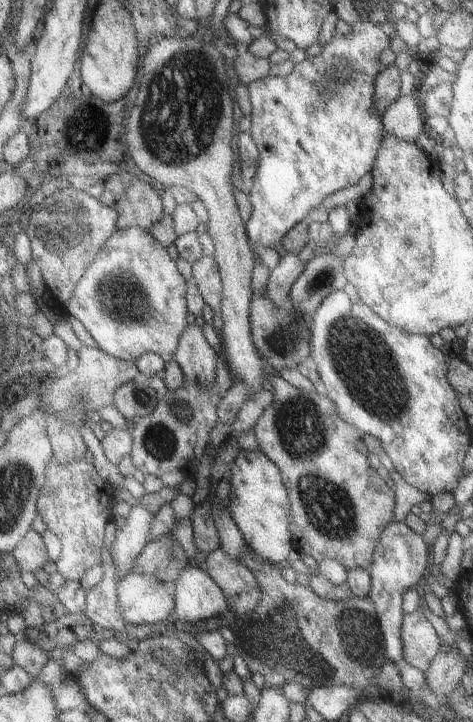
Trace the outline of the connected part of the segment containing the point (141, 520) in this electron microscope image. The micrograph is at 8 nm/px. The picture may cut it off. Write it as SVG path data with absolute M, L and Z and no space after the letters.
M137 502L130 507L125 525L117 529L109 553L118 580L130 572L135 558L145 547L151 520L155 515Z

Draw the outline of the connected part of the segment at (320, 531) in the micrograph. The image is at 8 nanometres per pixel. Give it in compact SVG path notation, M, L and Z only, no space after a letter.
M277 376L269 377L271 388L273 389L271 393L273 394L273 400L271 404L261 412L261 415L253 424L253 434L255 439L257 439L257 444L259 445L258 450L270 461L273 465L281 472L283 476L283 484L285 484L285 490L287 490L287 496L289 496L289 502L291 502L291 512L289 512L288 523L290 530L290 546L291 549L297 553L302 553L303 555L310 555L315 559L317 563L323 561L324 559L334 559L337 560L346 570L353 569L354 567L361 568L362 570L368 570L374 547L376 546L377 540L380 538L381 532L388 526L392 521L391 515L394 508L394 492L393 489L388 486L378 475L373 468L369 468L368 464L368 454L366 450L359 431L357 431L353 426L346 424L339 416L336 416L333 404L328 400L327 397L318 394L313 390L297 389L290 386Z

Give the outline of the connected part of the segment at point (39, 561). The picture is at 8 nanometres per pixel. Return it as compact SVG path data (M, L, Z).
M31 528L23 534L23 538L15 544L10 553L13 554L14 561L23 572L33 573L41 570L49 561L40 534Z

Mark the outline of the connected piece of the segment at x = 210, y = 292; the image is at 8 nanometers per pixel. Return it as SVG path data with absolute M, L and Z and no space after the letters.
M202 255L191 263L193 282L204 304L217 311L221 297L220 277L212 255Z

